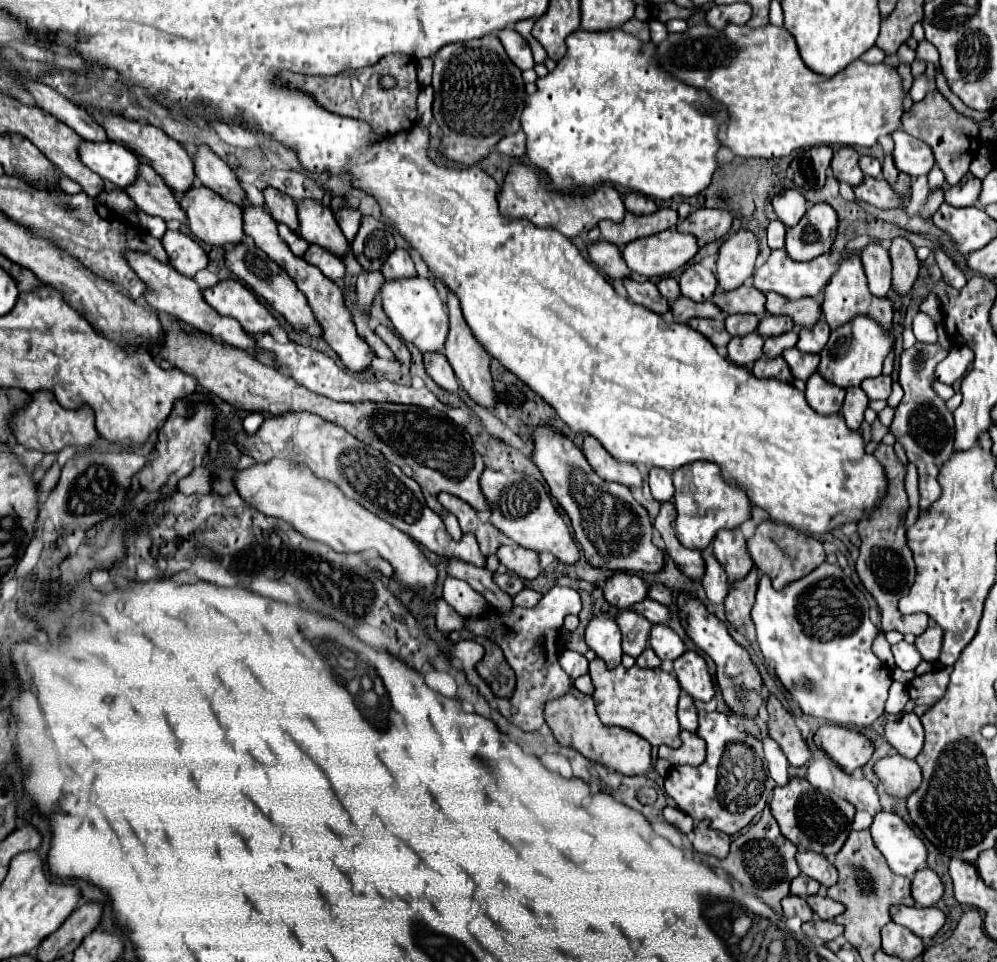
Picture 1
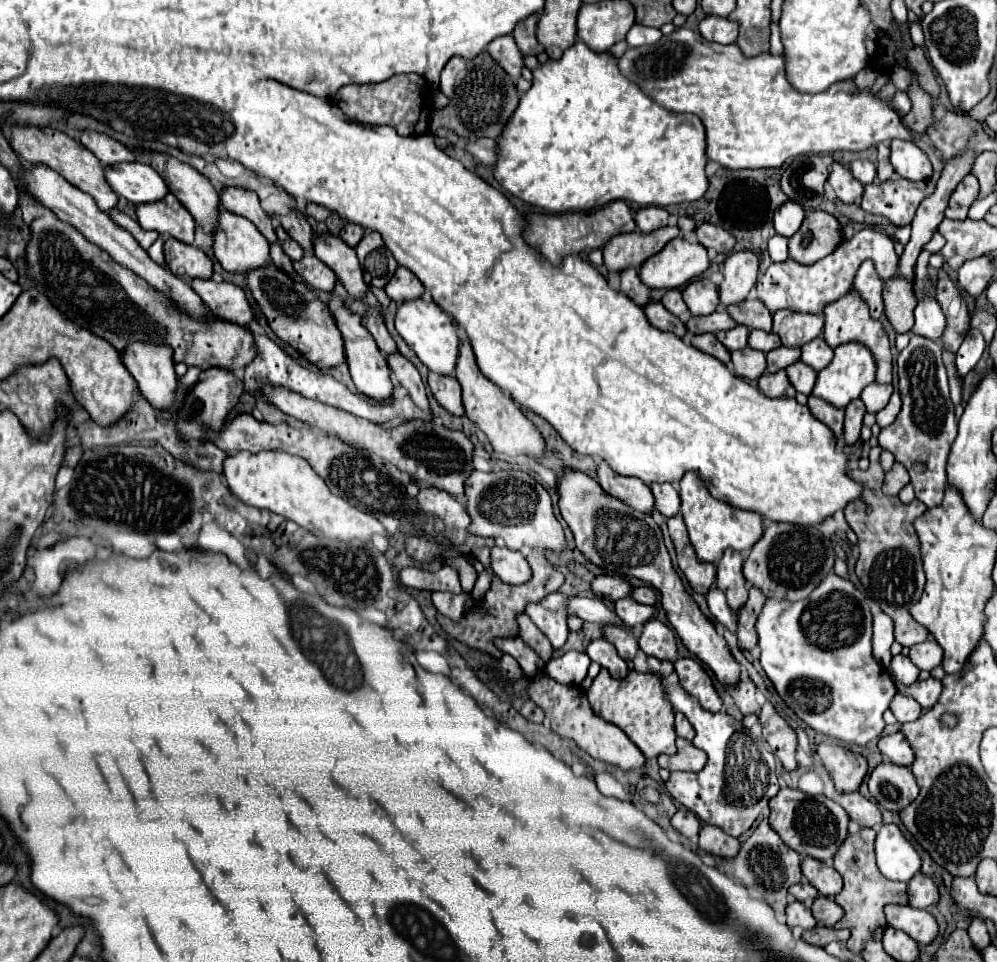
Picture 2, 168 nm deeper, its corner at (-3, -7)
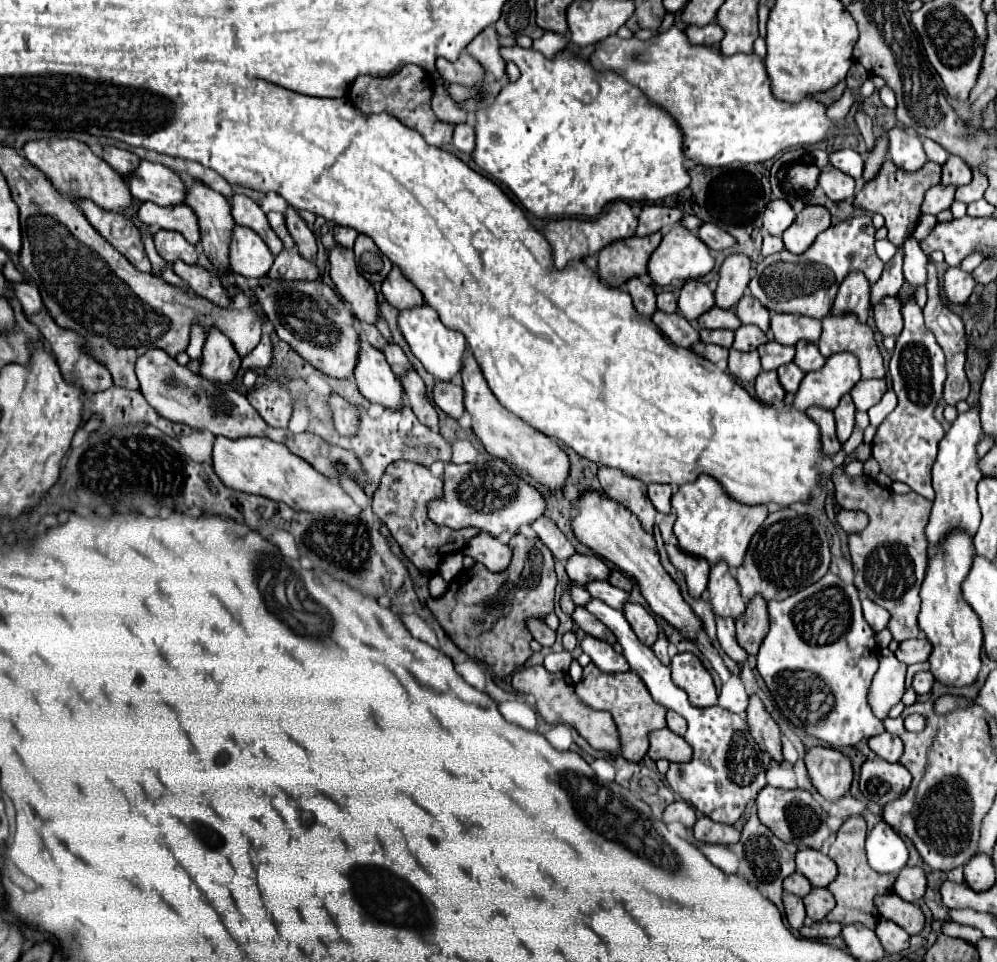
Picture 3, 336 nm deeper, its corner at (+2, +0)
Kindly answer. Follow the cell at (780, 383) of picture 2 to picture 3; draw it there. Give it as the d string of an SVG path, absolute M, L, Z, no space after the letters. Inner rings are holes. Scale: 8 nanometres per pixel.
M761 371L759 377L755 379L755 391L757 391L757 399L767 405L781 403L785 397L785 391L783 391L775 371Z

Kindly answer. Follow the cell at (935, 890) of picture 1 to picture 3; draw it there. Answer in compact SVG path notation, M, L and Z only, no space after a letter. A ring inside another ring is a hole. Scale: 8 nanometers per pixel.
M903 867L897 875L897 881L893 885L893 891L911 903L917 903L925 895L927 879L921 867Z

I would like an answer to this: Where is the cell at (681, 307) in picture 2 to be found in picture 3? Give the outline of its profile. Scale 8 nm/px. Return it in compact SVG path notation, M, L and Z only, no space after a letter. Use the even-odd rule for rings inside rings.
M659 293L657 295L657 307L659 307L659 311L675 313L677 311L677 297L673 293Z

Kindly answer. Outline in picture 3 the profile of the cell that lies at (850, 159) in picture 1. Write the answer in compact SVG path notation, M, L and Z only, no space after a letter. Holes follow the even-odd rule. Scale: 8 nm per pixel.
M829 167L829 169L823 169L823 171L821 171L819 187L825 191L825 195L827 195L831 201L849 199L849 197L853 197L853 193L855 193L855 181L853 181L853 177L841 173L841 171L835 169L835 167Z

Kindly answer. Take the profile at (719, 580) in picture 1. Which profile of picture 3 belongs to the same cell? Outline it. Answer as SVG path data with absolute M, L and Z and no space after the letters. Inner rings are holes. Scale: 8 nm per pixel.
M717 617L717 641L719 641L721 649L723 649L735 663L745 663L745 661L747 661L745 649L741 649L739 643L735 641L735 621L733 621L733 619Z

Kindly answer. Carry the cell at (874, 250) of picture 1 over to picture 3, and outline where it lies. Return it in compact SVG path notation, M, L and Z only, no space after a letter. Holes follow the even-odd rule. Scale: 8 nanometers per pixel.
M855 271L845 277L845 281L839 287L839 293L835 297L835 303L831 307L831 315L855 315L861 323L869 317L869 281L863 273Z

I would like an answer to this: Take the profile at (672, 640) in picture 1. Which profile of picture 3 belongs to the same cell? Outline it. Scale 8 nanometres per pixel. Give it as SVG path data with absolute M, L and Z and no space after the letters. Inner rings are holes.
M629 601L625 603L625 609L621 609L621 611L623 611L625 619L629 621L631 629L635 631L635 635L639 637L639 641L651 647L659 633L659 627L657 627L653 615L645 607L641 607L637 603L629 603Z

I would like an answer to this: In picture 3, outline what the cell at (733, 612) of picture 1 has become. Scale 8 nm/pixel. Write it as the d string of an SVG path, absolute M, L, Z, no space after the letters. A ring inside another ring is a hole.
M753 597L747 603L747 611L735 621L737 625L737 643L749 653L757 655L765 633L769 631L769 613L767 601L763 597Z

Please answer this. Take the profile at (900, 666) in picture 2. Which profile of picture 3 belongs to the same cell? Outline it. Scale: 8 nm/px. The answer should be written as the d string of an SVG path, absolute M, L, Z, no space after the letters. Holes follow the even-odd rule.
M881 649L879 669L869 687L869 705L875 717L885 719L889 709L901 701L905 693L905 671L907 667L889 649Z

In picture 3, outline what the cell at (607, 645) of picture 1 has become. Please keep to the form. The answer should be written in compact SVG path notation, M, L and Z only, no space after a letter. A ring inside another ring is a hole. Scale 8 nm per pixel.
M585 637L581 641L583 651L591 657L591 661L605 673L621 673L621 671L629 671L629 663L625 661L625 657L621 653L617 653L607 641L595 639L595 637Z

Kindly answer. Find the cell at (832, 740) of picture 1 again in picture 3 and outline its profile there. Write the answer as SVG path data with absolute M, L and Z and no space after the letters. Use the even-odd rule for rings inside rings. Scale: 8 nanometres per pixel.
M811 747L805 755L805 767L813 787L827 799L839 801L851 787L851 759L831 747Z

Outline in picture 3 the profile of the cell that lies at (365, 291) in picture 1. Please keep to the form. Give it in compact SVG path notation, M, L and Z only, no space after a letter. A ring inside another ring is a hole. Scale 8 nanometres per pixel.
M389 343L389 345L383 349L383 353L385 353L385 357L387 357L387 361L389 361L389 365L391 365L391 369L393 369L393 373L395 373L397 377L403 377L409 369L413 369L413 365L409 363L407 355L405 355L395 343Z

